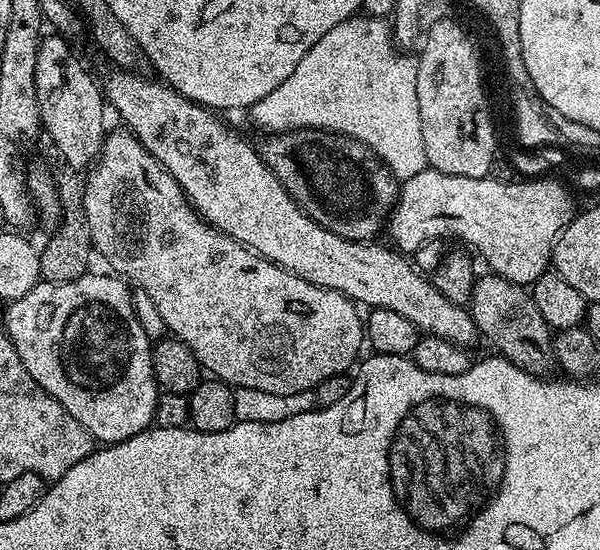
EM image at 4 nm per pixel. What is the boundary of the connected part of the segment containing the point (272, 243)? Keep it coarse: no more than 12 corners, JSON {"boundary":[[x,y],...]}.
{"boundary":[[111,70],[104,99],[220,233],[470,345],[405,254],[324,229],[209,107]]}

